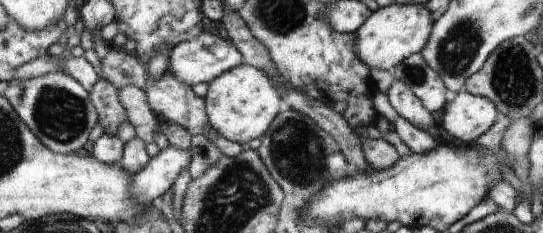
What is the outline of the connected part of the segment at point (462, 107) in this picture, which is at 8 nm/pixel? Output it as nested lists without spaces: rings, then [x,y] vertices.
[[[465,91],[456,94],[442,114],[442,126],[462,143],[476,142],[500,117],[498,107],[490,99]]]

